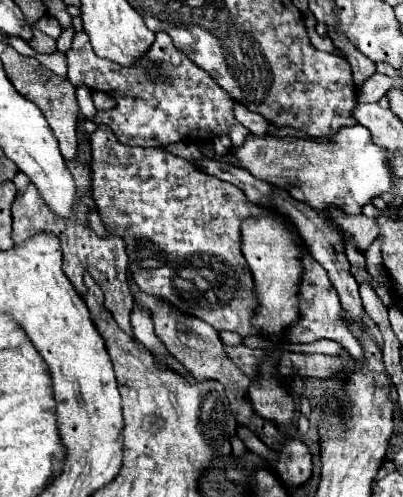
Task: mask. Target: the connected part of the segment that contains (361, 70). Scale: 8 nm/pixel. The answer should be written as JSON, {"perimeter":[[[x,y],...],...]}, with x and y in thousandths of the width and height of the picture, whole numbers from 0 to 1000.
{"perimeter":[[[831,68],[821,80],[826,80],[826,89],[831,89],[841,101],[851,101],[851,105],[861,109],[861,125],[871,129],[876,165],[881,165],[886,177],[891,177],[911,157],[921,157],[921,153],[931,149],[931,129],[926,129],[911,113],[901,113],[871,85],[861,85],[856,72]]]}

